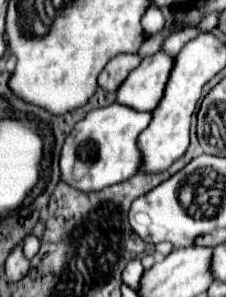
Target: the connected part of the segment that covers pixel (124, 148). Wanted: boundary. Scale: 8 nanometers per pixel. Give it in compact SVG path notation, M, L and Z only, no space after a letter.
M118 102L88 112L64 142L60 156L62 180L70 182L70 186L78 186L78 190L102 190L138 174L142 166L138 136L146 130L150 120L152 112L138 112Z

